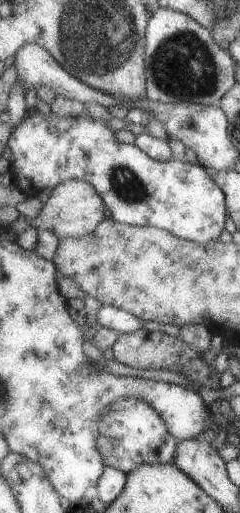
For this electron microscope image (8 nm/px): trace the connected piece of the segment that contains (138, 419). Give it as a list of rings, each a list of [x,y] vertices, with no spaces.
[[[123,399],[115,403],[99,421],[97,439],[100,453],[107,467],[118,468],[126,475],[143,465],[176,465],[180,442],[169,432],[161,414],[148,401]]]

